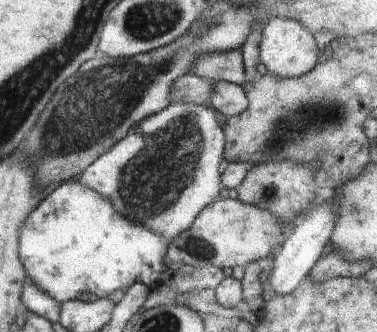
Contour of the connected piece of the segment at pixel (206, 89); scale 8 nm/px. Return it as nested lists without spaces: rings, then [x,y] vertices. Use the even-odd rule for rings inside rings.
[[[184,74],[172,82],[170,102],[209,106],[212,88],[214,88],[214,81],[208,80],[208,78]]]

